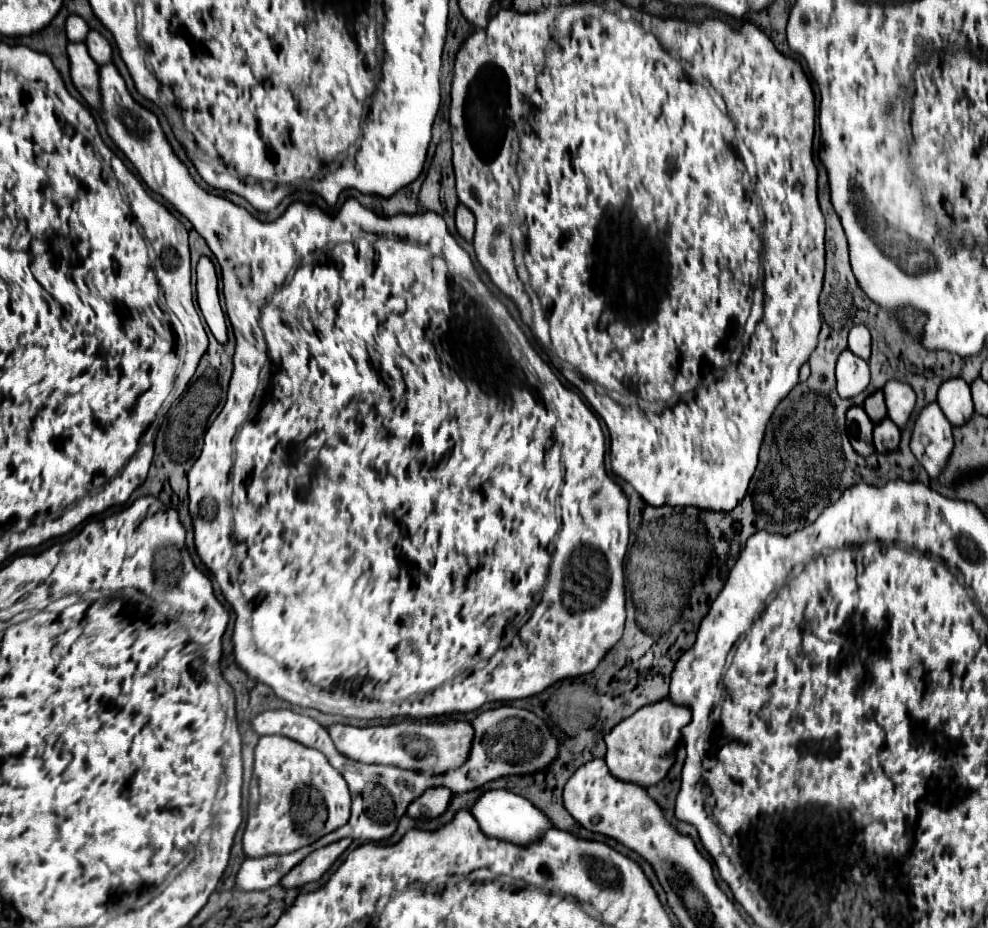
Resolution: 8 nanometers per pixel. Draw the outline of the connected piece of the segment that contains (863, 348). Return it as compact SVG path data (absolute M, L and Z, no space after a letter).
M862 324L852 326L852 330L848 334L848 348L864 360L870 358L870 332L866 326L862 326Z

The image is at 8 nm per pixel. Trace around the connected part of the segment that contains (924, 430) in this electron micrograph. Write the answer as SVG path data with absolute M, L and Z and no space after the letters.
M936 402L928 404L916 418L910 446L918 462L926 468L928 476L936 480L946 468L950 452L954 450L952 424L946 420Z

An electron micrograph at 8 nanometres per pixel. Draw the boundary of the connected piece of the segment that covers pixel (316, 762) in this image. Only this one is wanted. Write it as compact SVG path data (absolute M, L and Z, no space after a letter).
M260 736L254 748L252 782L254 782L252 788L256 788L260 796L248 814L246 828L242 834L242 848L244 854L250 858L262 858L270 854L282 856L286 852L294 852L298 848L310 846L318 838L344 826L350 818L350 792L346 780L328 764L322 752L308 748L296 740L284 736Z

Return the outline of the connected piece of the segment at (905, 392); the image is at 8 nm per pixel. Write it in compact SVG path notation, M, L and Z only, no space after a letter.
M890 380L884 386L884 396L888 406L888 418L894 420L898 428L904 428L916 406L916 392L912 390L910 384Z

